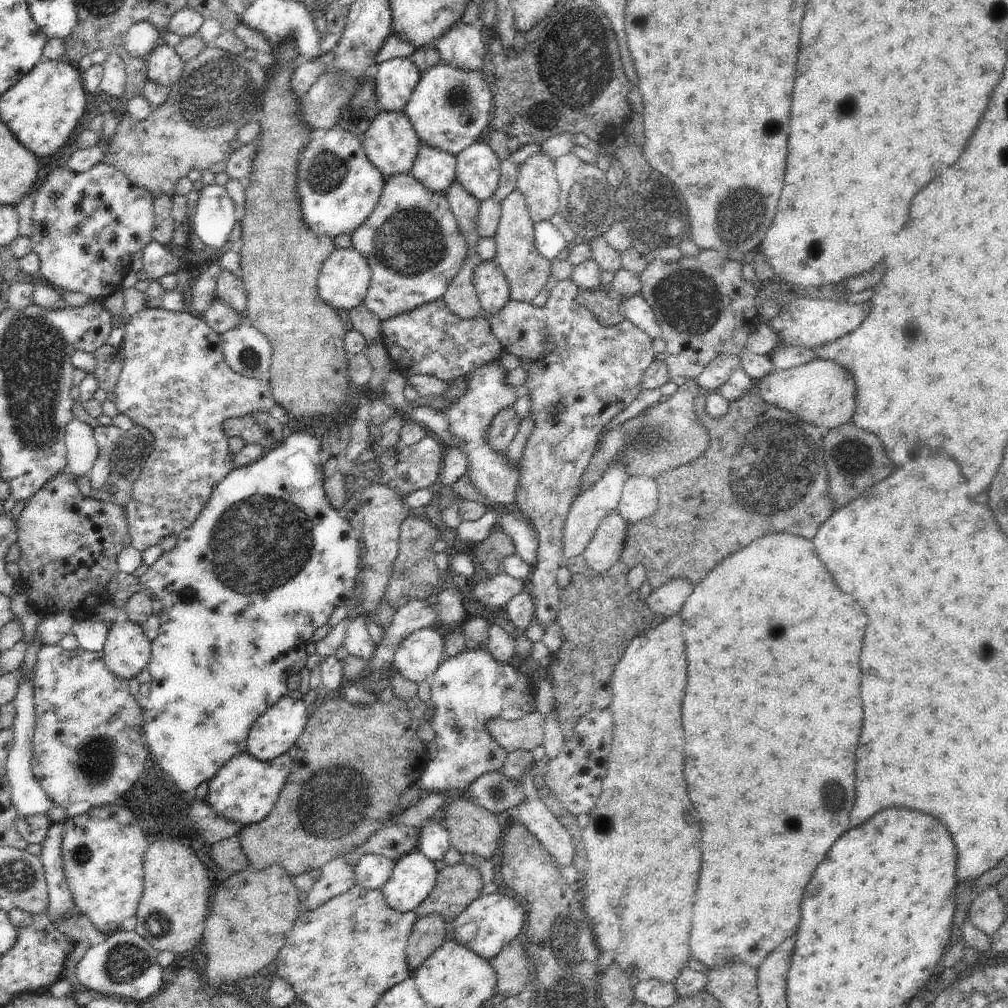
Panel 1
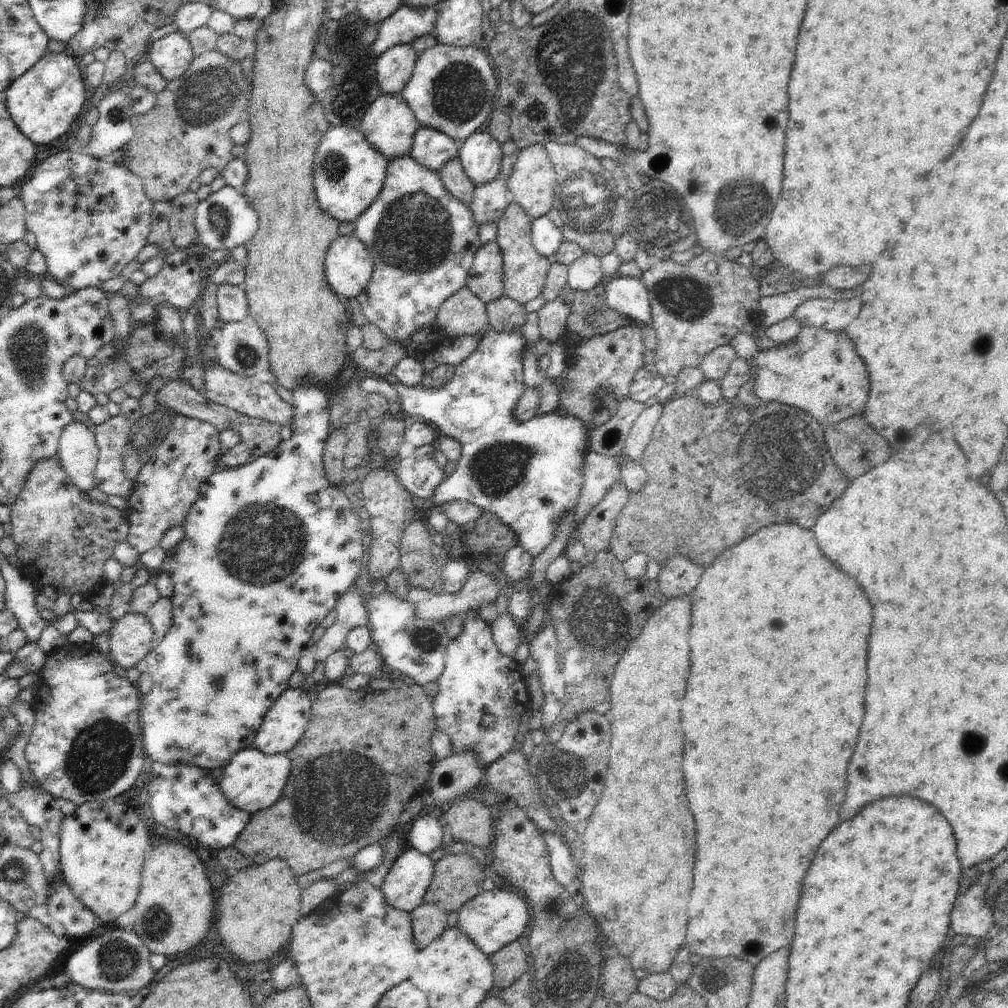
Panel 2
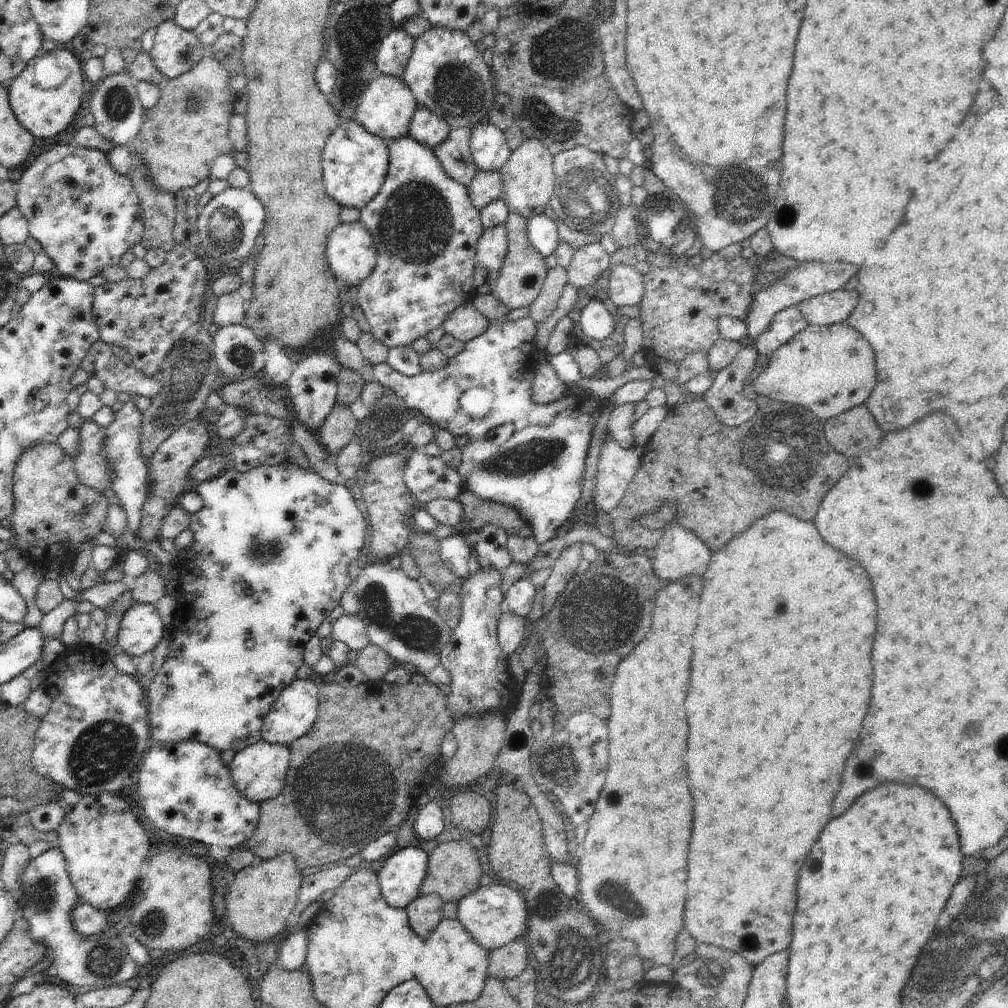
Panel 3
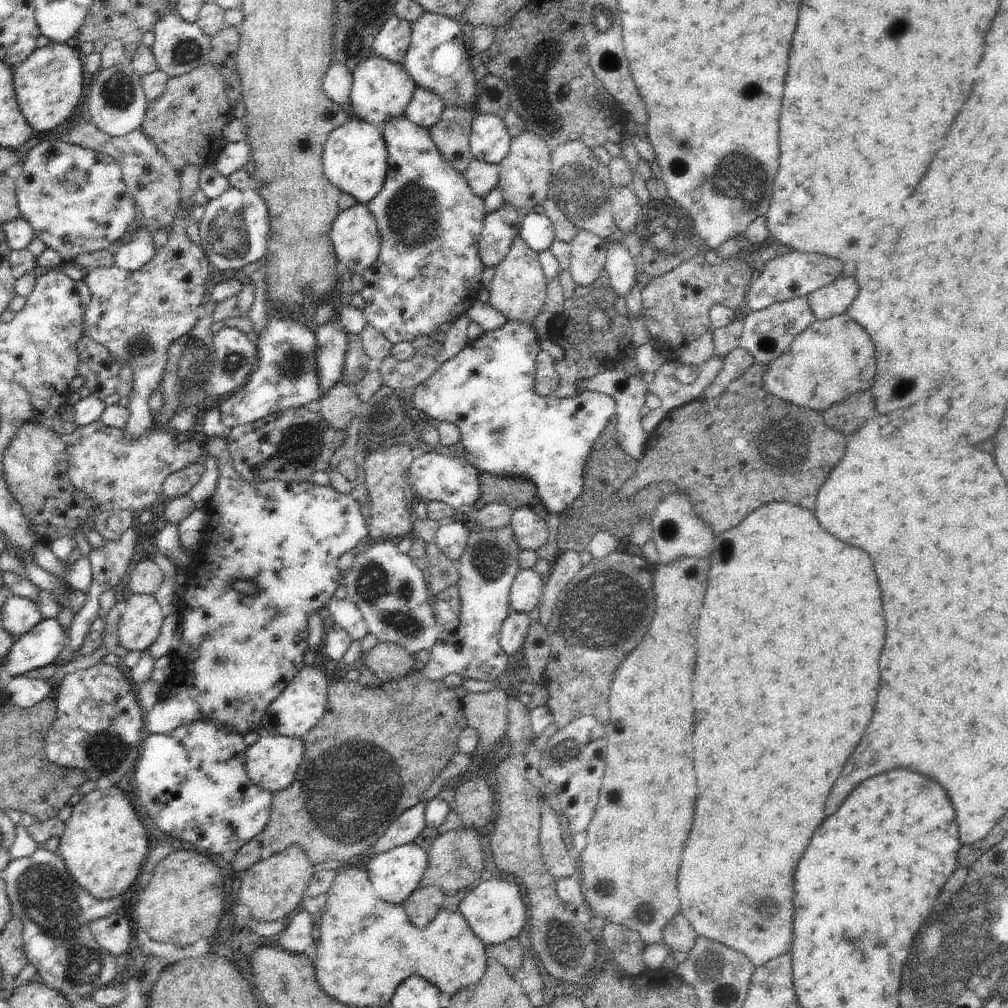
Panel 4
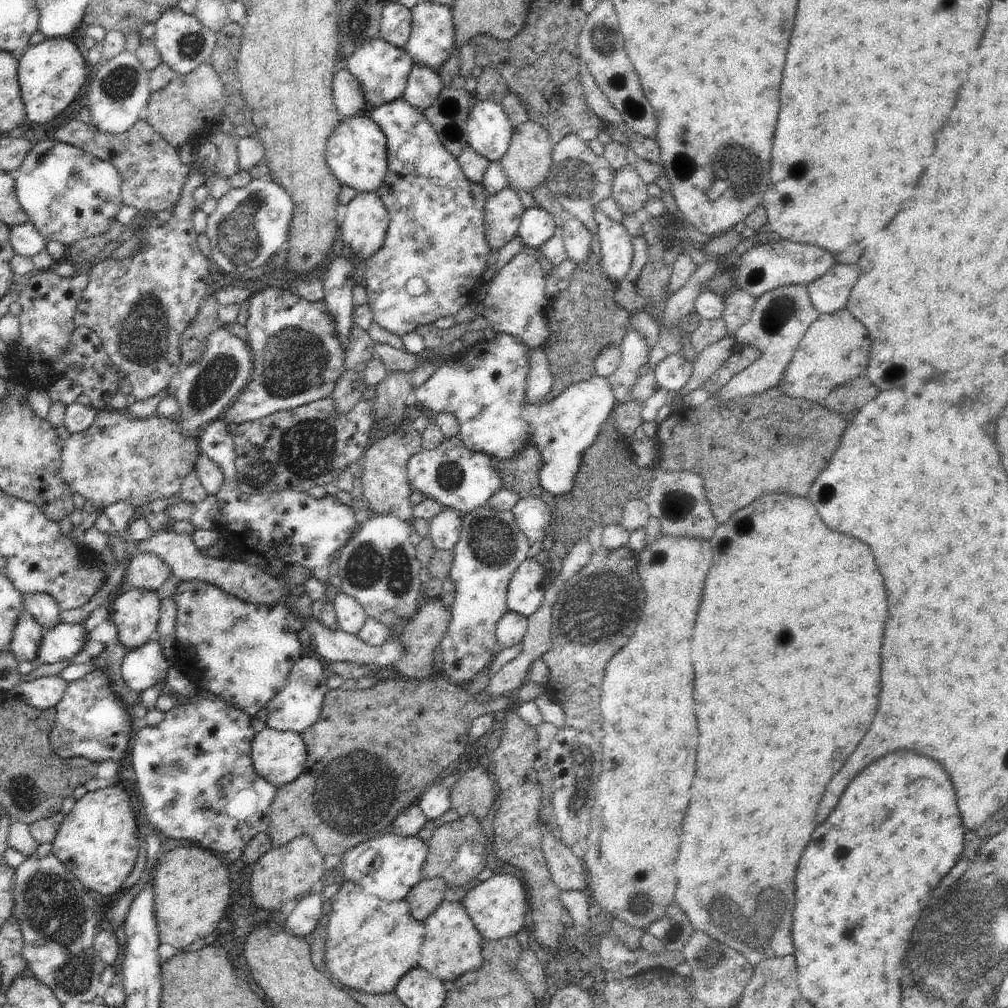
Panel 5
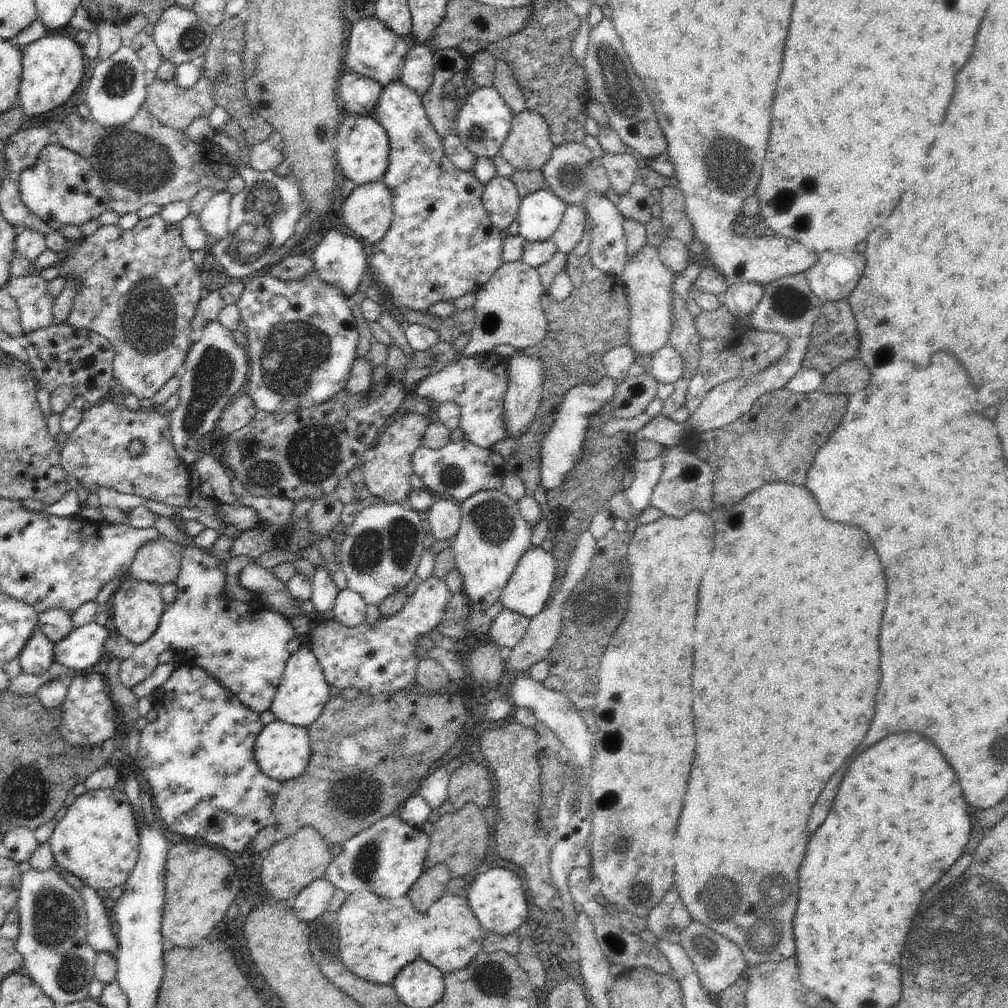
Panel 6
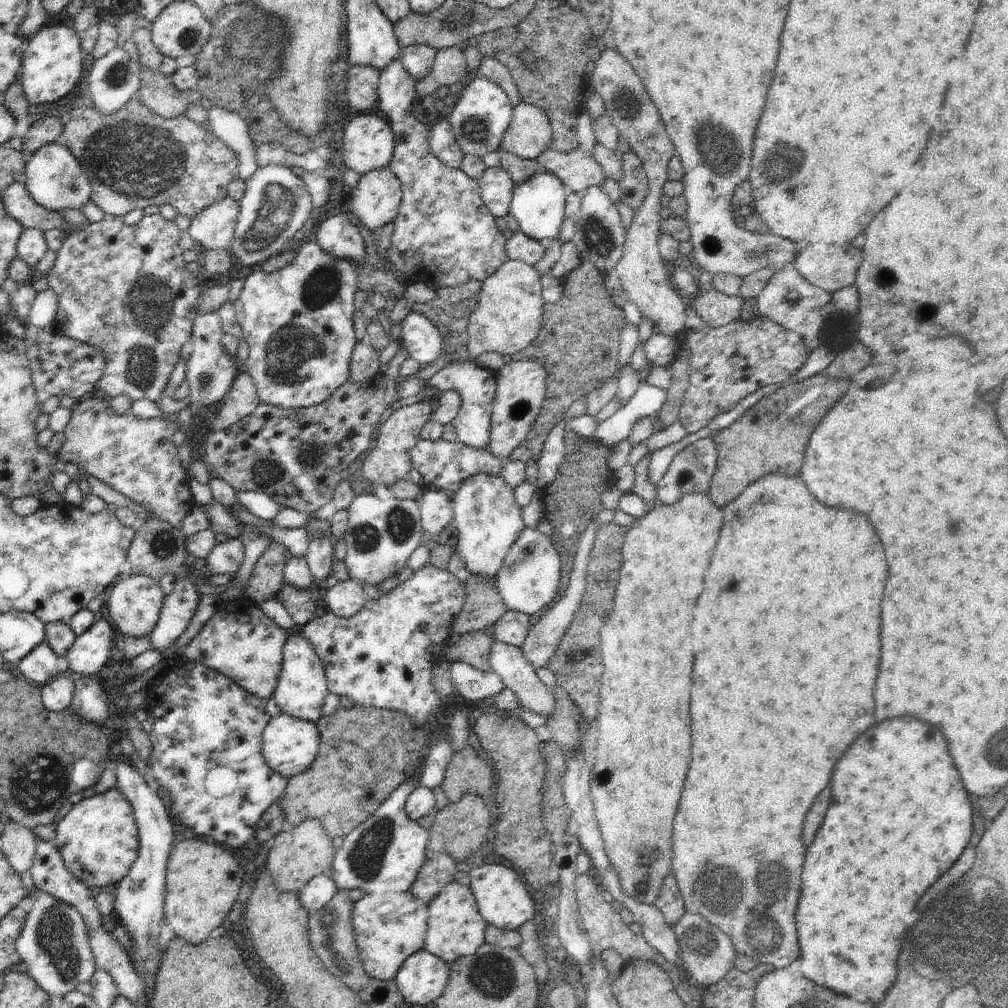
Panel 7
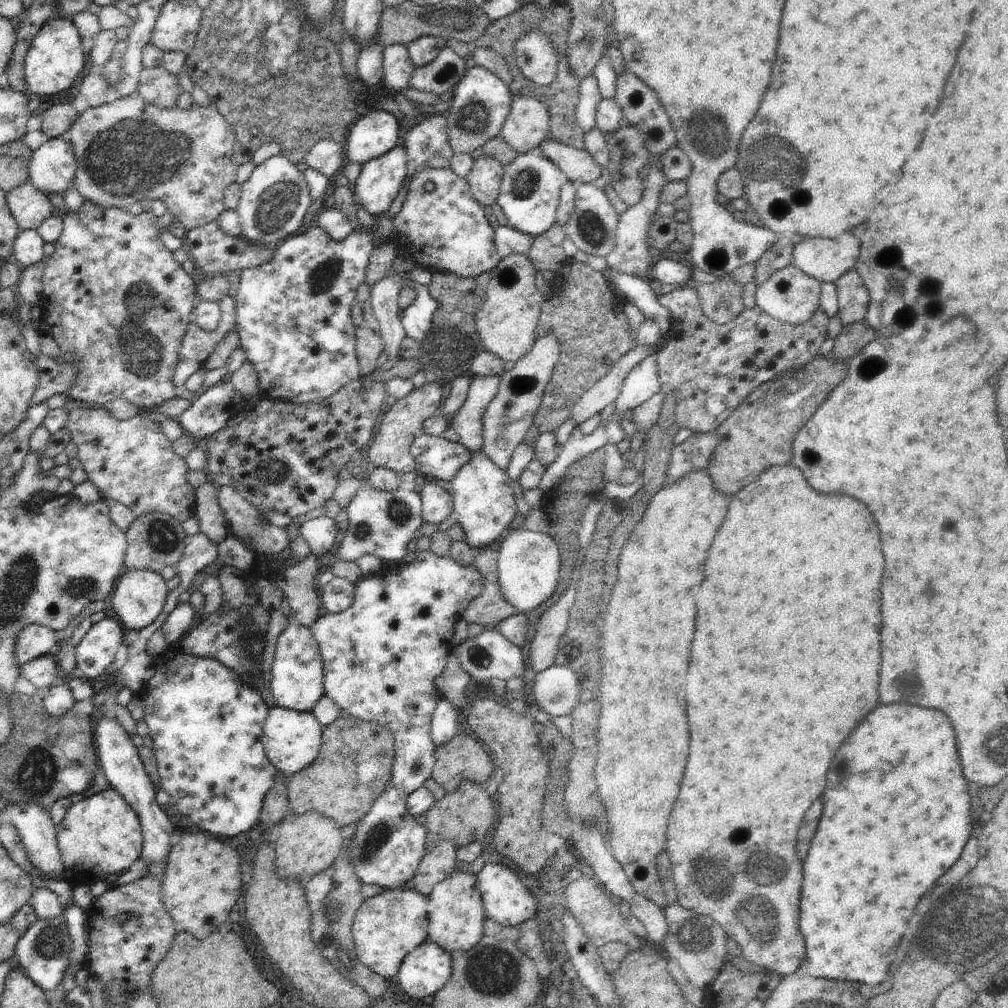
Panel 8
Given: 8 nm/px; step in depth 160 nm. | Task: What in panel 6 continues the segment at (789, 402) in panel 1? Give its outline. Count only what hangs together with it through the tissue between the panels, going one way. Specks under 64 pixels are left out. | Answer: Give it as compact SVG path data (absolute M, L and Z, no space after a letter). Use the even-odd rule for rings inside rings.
M847 299L824 303L822 314L810 332L810 342L806 348L806 356L802 358L801 368L816 368L825 376L844 362L859 357L861 340L858 332L856 318Z

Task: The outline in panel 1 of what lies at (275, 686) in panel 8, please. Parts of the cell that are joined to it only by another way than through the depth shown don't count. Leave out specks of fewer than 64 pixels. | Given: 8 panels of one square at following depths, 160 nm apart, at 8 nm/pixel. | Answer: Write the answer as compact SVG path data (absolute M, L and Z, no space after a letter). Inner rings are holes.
M284 695L276 704L263 712L247 734L246 752L256 760L271 761L284 753L296 744L302 732L304 732L311 710L305 706L305 702Z

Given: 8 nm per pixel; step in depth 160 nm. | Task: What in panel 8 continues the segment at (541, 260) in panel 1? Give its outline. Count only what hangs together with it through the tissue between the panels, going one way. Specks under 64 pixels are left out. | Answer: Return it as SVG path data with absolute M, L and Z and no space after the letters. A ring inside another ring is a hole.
M513 253L502 259L492 271L492 279L485 288L485 302L476 313L476 332L482 340L482 349L492 352L505 362L516 363L538 340L540 308L546 296L536 288L536 272L526 254Z

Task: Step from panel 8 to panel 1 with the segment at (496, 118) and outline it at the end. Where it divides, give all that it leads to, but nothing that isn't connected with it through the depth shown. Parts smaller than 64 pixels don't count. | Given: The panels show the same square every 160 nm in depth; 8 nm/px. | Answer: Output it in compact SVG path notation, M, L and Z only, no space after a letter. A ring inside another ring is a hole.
M473 142L457 154L455 180L480 202L496 192L501 177L501 160L484 142Z

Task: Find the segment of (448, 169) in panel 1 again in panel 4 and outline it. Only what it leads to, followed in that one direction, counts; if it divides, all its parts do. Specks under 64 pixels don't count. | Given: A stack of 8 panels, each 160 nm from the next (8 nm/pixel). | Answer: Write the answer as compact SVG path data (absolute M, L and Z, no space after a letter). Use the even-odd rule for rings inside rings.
M416 85L412 100L406 107L404 115L412 124L430 130L438 124L445 107L438 95Z

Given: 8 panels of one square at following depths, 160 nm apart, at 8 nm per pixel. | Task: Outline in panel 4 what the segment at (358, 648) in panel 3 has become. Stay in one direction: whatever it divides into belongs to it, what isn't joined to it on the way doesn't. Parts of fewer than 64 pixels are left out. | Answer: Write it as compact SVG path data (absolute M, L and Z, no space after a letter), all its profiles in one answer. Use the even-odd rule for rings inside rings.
M348 598L334 600L332 604L329 604L328 609L334 623L344 629L352 641L360 642L369 633L368 623L354 601L350 601Z

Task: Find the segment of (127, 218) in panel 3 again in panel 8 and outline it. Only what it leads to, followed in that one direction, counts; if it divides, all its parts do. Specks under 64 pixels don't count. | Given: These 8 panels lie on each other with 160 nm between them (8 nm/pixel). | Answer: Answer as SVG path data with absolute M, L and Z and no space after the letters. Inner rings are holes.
M64 136L45 142L33 152L29 164L29 182L44 195L64 194L76 173L76 156Z

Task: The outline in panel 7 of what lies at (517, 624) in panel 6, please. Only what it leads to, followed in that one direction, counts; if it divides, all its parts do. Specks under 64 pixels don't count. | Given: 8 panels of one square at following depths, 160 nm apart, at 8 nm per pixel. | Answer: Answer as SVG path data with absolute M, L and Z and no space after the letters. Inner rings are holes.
M506 611L490 628L489 633L496 641L521 647L530 632L530 617L518 611Z

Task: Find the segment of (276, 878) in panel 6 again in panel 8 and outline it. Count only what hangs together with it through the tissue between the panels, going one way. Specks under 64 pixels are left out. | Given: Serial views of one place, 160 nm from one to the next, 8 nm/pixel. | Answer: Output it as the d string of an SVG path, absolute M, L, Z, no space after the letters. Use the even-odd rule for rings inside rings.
M289 812L270 837L276 852L275 868L278 876L280 878L292 876L302 881L304 876L310 878L320 872L331 870L343 846L341 829L336 820L318 812L304 812L301 816Z

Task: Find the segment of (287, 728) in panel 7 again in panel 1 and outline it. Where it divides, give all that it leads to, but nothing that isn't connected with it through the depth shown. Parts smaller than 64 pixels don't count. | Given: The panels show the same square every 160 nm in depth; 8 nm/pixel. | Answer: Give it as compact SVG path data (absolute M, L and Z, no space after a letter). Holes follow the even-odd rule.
M244 751L230 759L229 762L216 773L216 776L214 776L209 783L207 795L204 800L209 804L216 815L233 823L238 823L240 830L245 826L256 824L264 820L264 818L272 812L280 791L284 788L286 779L290 774L292 761L293 758L288 753L284 753L271 761L261 761L256 760L253 756L250 756Z

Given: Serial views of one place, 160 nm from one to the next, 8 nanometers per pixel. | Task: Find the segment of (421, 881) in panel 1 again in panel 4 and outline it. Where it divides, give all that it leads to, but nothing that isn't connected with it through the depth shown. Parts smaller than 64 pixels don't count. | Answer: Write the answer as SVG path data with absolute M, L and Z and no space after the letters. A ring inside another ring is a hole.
M412 842L370 858L367 873L373 892L387 903L401 905L419 887L428 866L429 852Z

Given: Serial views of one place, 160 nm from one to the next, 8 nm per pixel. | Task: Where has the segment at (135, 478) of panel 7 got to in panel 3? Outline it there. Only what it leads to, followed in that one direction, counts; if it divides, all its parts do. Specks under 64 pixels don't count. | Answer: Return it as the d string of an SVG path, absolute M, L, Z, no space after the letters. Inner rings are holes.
M86 420L78 430L81 444L74 459L77 477L83 485L99 492L104 488L110 488L108 459L103 455L104 429L94 421Z

